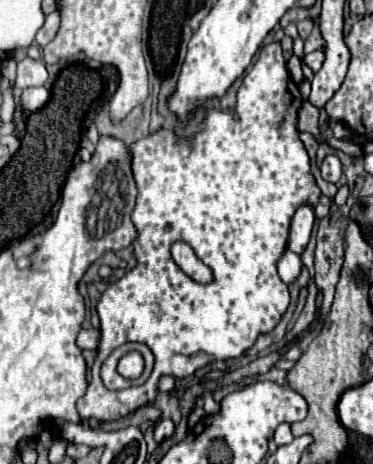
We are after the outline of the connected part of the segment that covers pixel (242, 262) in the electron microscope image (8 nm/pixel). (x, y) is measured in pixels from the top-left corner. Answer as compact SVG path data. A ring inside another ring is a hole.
M271 42L261 48L257 62L243 78L241 88L237 90L235 108L207 110L203 118L205 128L191 138L179 138L173 130L159 128L129 146L139 190L137 206L131 214L137 230L137 238L133 240L137 268L129 270L101 294L101 344L91 368L93 380L89 382L87 394L77 402L77 410L83 420L121 420L155 400L161 376L169 374L185 378L205 364L237 358L255 344L257 336L271 332L279 324L281 316L289 308L289 290L277 276L277 260L287 248L289 226L295 210L303 204L317 206L321 196L321 190L311 174L309 154L297 130L299 106L301 102L295 102L291 92L291 76L281 44ZM177 240L185 240L197 258L211 268L213 280L209 284L197 284L173 262L169 246ZM125 342L147 344L155 356L155 368L145 384L111 392L103 388L99 370L105 358Z

